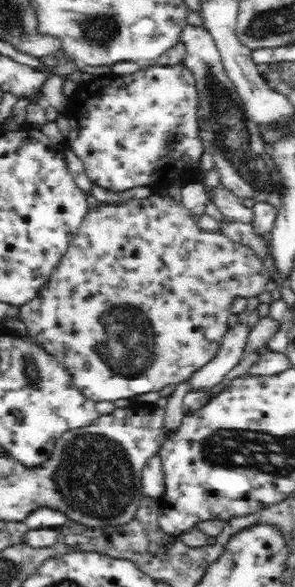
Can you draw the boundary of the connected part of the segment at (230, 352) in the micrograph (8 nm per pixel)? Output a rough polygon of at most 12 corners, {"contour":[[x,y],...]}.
{"contour":[[229,327],[211,361],[186,379],[189,392],[211,389],[241,359],[249,330]]}

